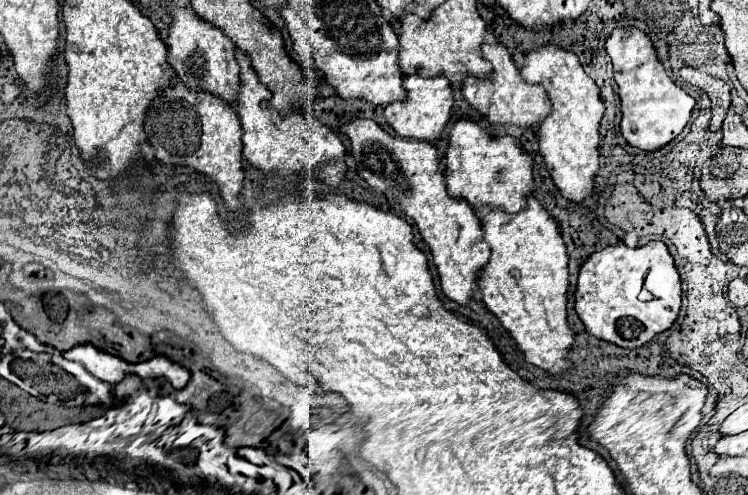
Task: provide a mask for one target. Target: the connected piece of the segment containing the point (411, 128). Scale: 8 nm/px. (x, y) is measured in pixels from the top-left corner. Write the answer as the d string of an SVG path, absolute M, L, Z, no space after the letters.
M402 74L402 82L406 88L404 100L394 100L384 108L386 122L396 130L402 138L416 138L416 140L434 140L440 136L444 124L452 112L452 88L446 76L438 74L432 78L424 78L418 74Z

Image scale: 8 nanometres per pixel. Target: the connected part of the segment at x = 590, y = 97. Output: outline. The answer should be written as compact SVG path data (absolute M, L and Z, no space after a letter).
M544 44L536 50L524 52L522 62L514 62L522 78L542 84L550 102L550 114L538 124L538 144L544 156L546 168L556 188L572 202L584 200L594 188L594 176L598 170L598 142L600 120L604 116L604 104L600 100L600 88L584 72L578 56L556 44Z

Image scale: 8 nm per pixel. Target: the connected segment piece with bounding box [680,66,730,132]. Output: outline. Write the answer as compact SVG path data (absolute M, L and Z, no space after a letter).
M680 68L680 76L690 82L692 86L698 86L702 88L708 96L710 96L710 102L712 102L712 120L710 120L710 130L716 132L720 130L726 114L728 114L728 108L730 108L730 86L702 70L696 70L696 68Z

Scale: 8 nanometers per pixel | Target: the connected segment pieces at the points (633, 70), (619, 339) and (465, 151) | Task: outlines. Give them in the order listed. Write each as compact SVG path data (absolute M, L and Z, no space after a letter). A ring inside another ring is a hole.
M634 26L614 28L606 38L606 52L614 64L614 80L622 102L622 136L630 146L640 150L658 150L666 146L690 120L694 98L668 78L652 40L642 30Z
M648 242L646 246L640 246L640 248L628 248L626 244L616 244L616 246L606 246L602 250L594 252L582 264L580 274L578 274L576 294L574 294L574 298L576 298L574 310L580 316L580 320L584 322L588 334L592 334L600 340L612 342L616 346L622 346L622 348L640 348L642 344L650 342L656 334L660 334L672 326L672 322L676 320L676 316L680 312L680 294L682 294L680 276L674 268L674 260L664 242ZM648 274L666 274L666 292L664 292L664 286L660 286L662 290L656 292L654 300L642 302L642 300L638 300L638 292L646 284Z
M464 116L452 124L448 134L446 186L452 196L462 196L474 208L502 206L506 212L518 212L534 190L532 158L522 150L518 138L494 138L476 120Z

